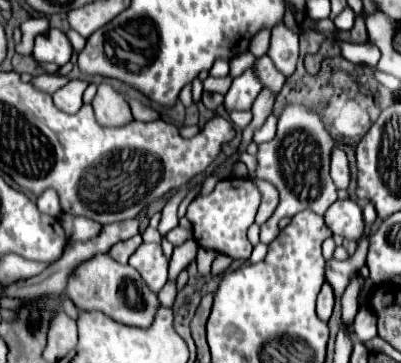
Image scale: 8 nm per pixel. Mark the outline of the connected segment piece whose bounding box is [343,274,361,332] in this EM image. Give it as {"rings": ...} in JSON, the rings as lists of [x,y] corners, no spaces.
{"rings":[[[355,274],[355,278],[351,278],[347,292],[343,294],[343,322],[351,328],[353,332],[353,318],[357,314],[357,292],[359,292],[359,274]]]}

